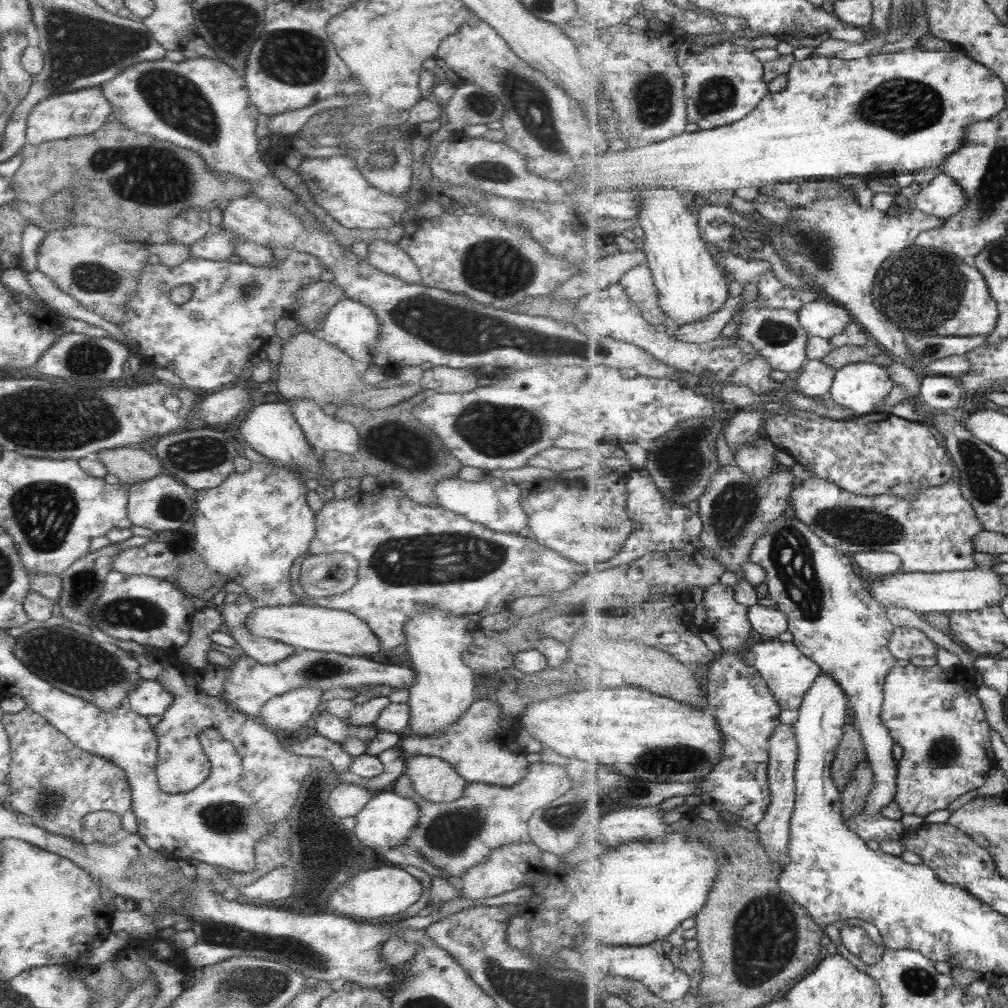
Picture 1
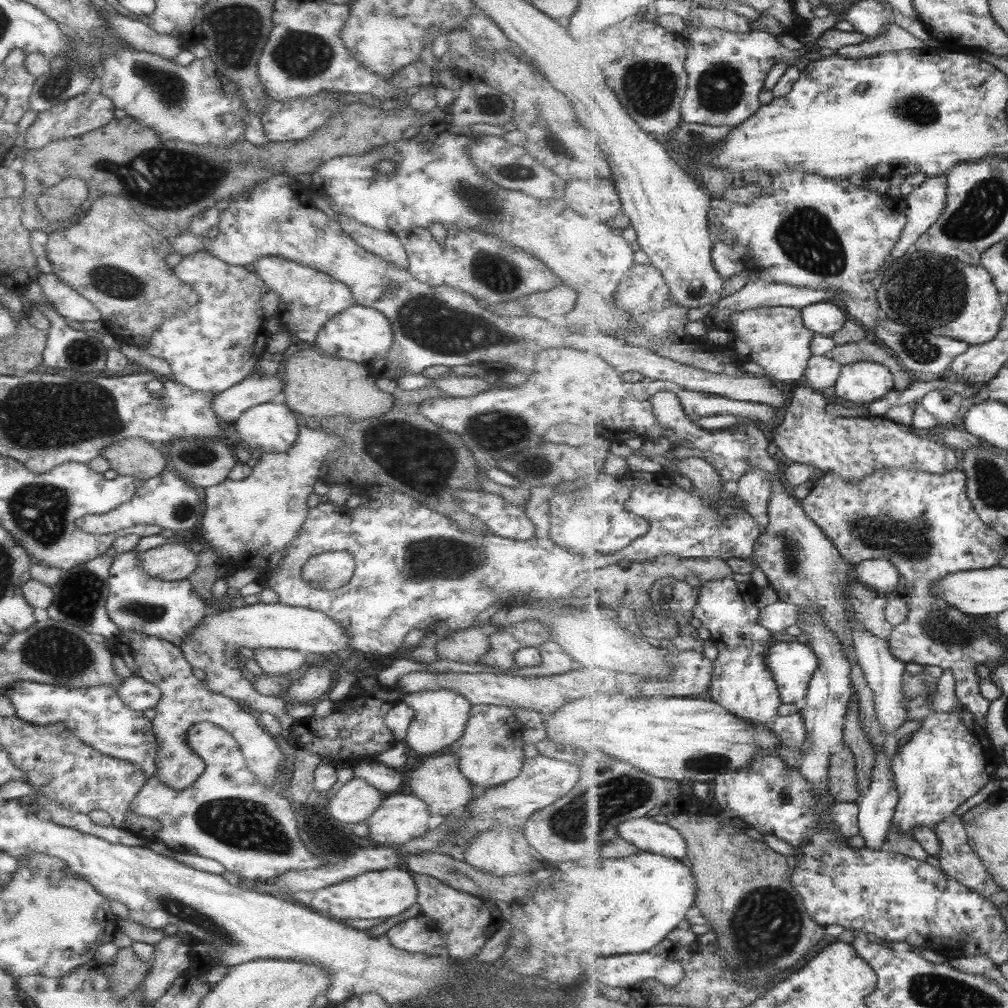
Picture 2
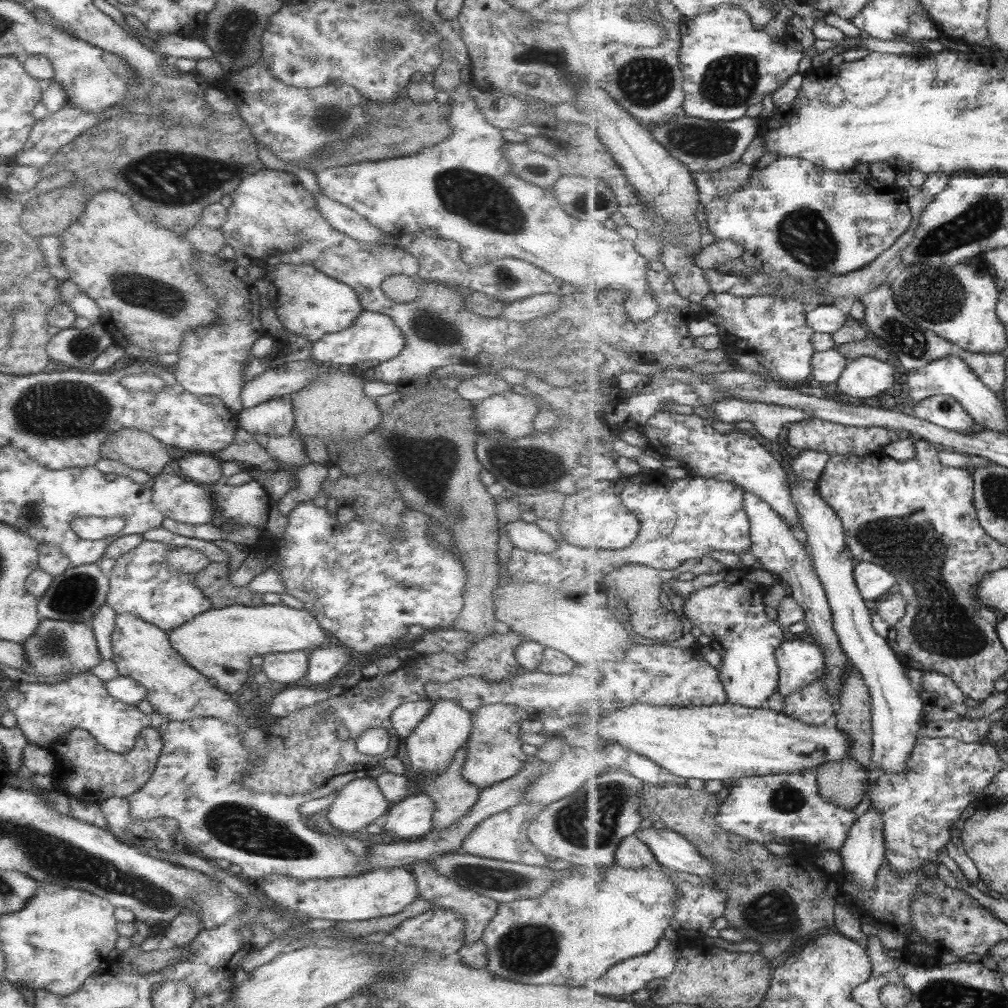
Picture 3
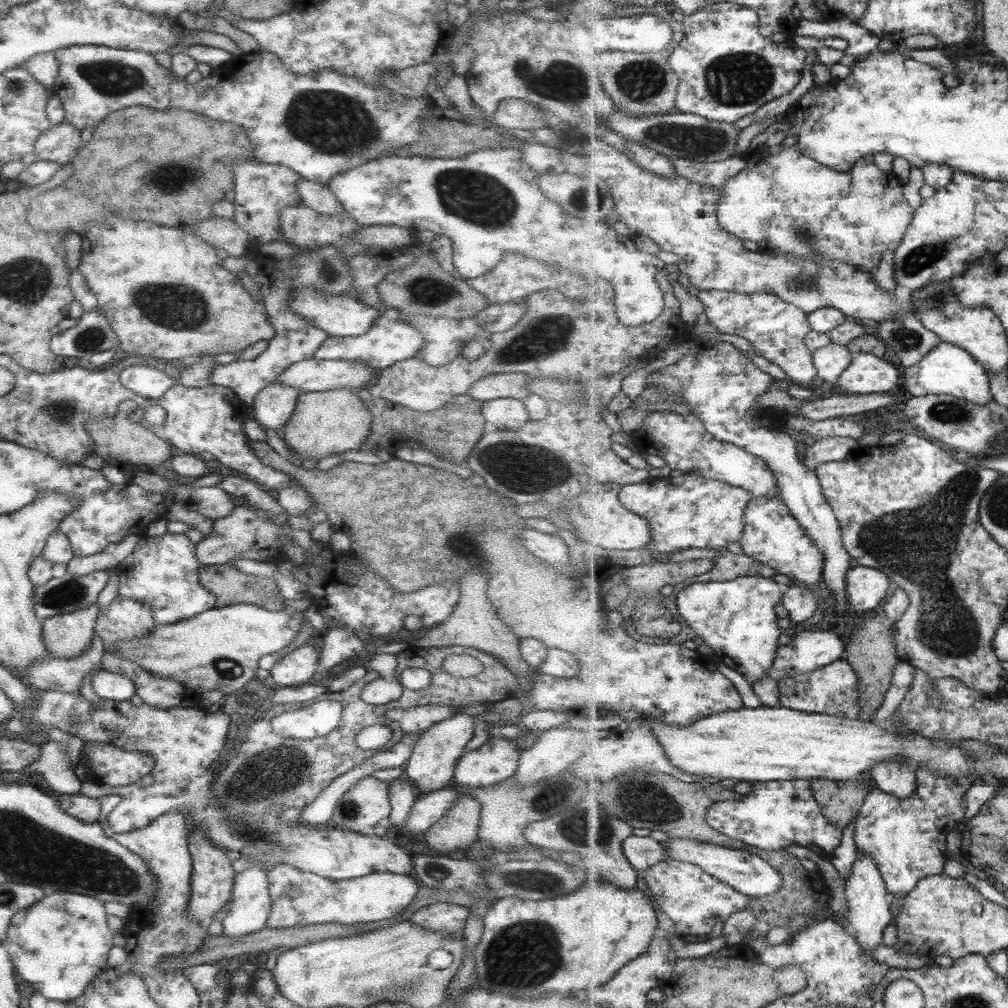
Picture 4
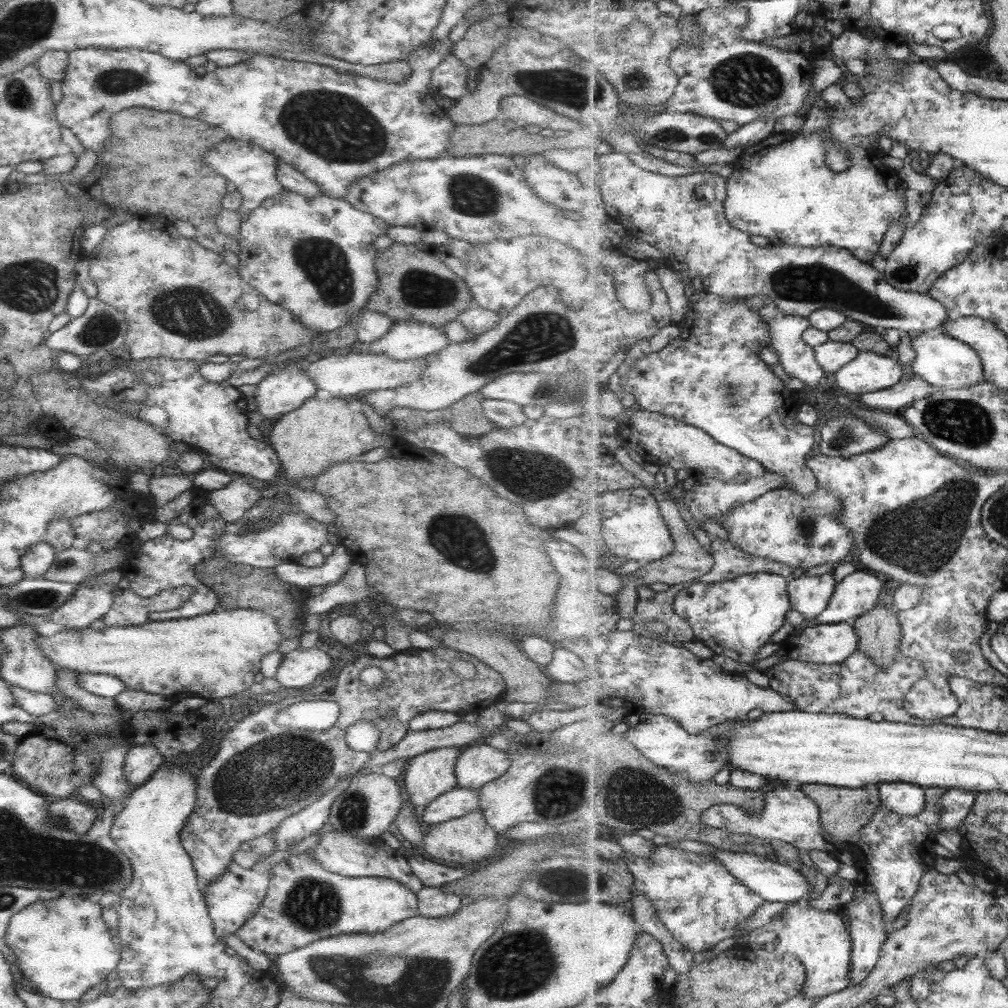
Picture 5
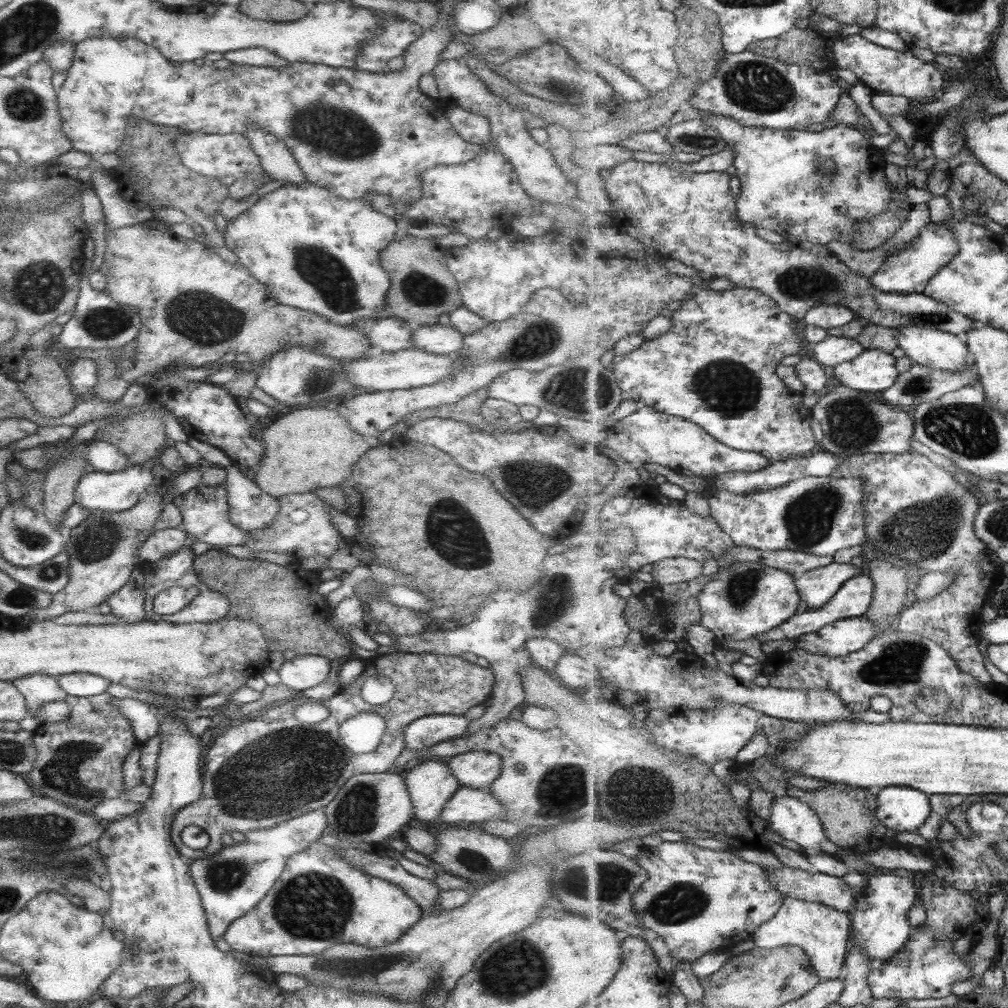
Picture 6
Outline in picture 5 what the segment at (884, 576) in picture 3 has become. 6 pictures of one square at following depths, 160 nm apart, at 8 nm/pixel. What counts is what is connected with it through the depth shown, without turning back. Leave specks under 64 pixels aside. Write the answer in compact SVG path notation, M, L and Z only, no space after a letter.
M855 571L838 583L828 607L815 620L809 620L805 628L821 623L854 623L872 611L879 602L879 596L886 591L886 581L881 576Z

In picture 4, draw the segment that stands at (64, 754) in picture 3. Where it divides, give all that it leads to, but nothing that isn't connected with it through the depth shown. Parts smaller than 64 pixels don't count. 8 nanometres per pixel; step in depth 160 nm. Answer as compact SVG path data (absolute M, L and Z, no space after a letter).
M87 745L84 748L86 754L86 765L88 772L92 776L93 783L109 786L115 788L119 786L126 786L137 782L141 776L149 773L154 765L154 758L146 752L137 752L132 750L127 752L125 749L115 748L111 745Z

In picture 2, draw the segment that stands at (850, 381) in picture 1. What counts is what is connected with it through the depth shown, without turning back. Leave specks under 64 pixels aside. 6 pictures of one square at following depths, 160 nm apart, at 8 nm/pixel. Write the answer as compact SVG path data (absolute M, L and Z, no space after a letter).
M877 361L844 365L834 388L835 394L854 404L867 405L893 390L893 371Z

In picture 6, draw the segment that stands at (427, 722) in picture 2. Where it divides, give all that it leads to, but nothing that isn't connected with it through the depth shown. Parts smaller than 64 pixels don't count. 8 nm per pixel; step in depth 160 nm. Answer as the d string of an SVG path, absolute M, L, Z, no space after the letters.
M428 758L410 768L403 776L403 781L412 804L411 817L421 822L438 822L441 807L460 787L457 780L450 774L447 763Z

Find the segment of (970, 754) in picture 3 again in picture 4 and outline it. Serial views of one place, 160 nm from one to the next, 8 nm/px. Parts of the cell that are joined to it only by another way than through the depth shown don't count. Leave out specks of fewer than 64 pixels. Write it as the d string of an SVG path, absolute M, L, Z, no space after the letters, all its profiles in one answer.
M921 763L916 772L917 785L916 794L910 799L902 799L894 794L889 794L879 787L869 792L860 814L856 818L855 840L859 850L871 855L877 866L883 873L887 888L891 896L904 897L909 894L925 877L943 874L943 866L947 862L946 850L947 832L955 831L962 818L965 818L968 807L968 790L979 779L977 774L967 776L939 776L933 772L927 763Z

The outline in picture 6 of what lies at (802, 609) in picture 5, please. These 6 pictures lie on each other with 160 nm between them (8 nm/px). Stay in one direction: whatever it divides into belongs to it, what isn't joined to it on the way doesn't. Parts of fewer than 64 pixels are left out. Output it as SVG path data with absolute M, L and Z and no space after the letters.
M835 562L797 576L796 585L807 608L818 610L824 607L847 581L859 574L862 574L861 567Z

